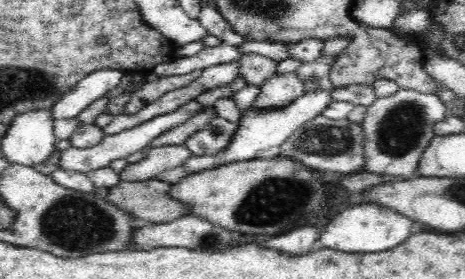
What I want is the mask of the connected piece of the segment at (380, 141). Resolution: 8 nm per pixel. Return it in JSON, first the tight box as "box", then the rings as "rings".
{"box":[362,87,448,179],"rings":[[[400,87],[396,93],[377,99],[367,108],[362,121],[364,133],[364,171],[409,179],[418,175],[422,153],[436,133],[433,125],[448,113],[446,105],[435,93],[419,93]]]}

